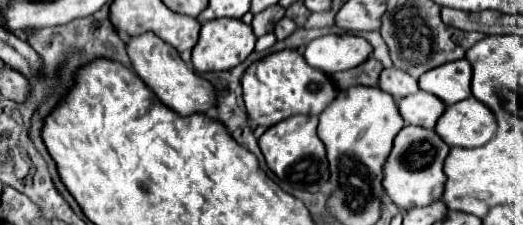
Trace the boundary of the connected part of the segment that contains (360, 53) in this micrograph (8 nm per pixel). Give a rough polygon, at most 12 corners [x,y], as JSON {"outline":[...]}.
{"outline":[[350,33],[312,39],[304,59],[332,75],[358,67],[372,45]]}

